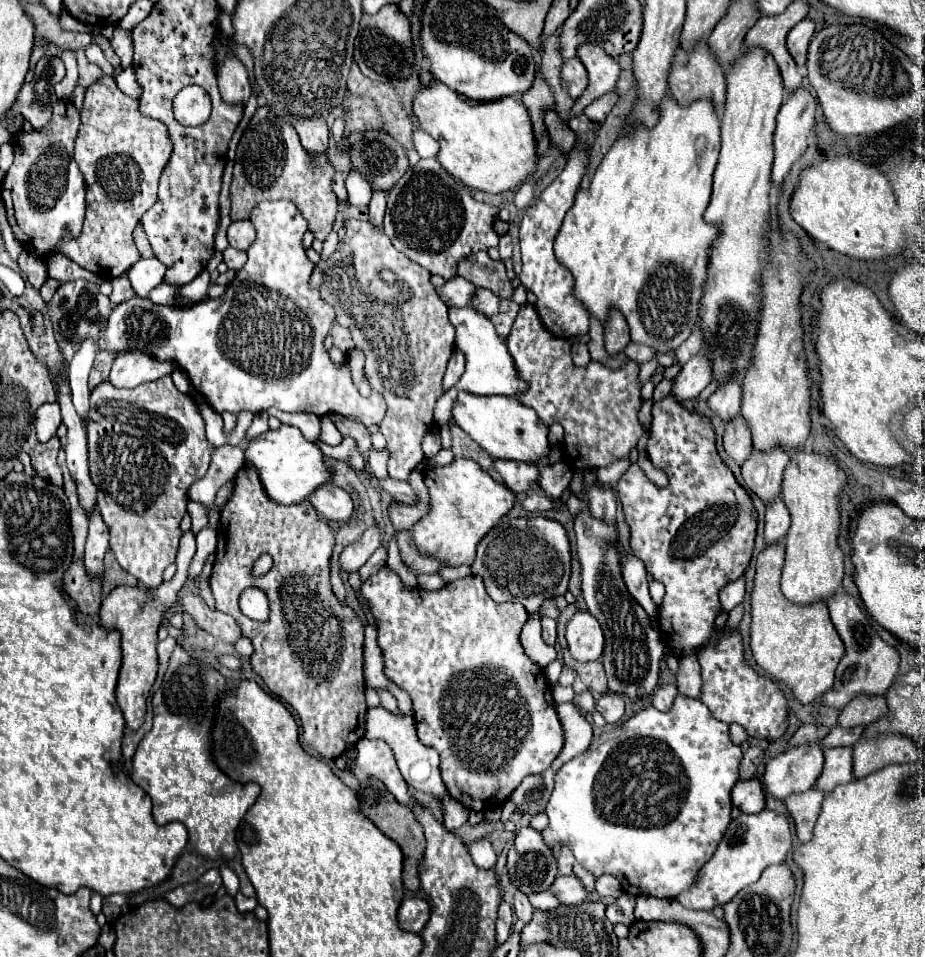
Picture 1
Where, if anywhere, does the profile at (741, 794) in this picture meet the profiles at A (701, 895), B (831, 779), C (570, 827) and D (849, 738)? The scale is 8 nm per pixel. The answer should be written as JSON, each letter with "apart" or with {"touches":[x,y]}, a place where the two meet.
{"A":{"touches":[753,813]},"B":"apart","C":{"touches":[731,791]},"D":"apart"}

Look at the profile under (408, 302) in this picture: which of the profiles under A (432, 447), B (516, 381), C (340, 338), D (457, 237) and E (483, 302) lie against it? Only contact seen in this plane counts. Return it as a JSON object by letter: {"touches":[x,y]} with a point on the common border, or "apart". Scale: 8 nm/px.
{"A":{"touches":[422,441]},"B":{"touches":[453,328]},"C":{"touches":[350,331]},"D":{"touches":[403,252]},"E":"apart"}

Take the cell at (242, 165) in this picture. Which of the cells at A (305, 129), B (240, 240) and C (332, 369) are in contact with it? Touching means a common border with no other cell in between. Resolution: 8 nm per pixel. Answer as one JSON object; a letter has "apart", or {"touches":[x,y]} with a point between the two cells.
{"A":{"touches":[302,144]},"B":{"touches":[241,219]},"C":{"touches":[286,199]}}

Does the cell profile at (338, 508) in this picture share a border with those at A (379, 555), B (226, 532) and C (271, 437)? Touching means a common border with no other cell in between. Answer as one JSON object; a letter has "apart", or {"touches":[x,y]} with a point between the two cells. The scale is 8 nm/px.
{"A":"apart","B":{"touches":[317,510]},"C":{"touches":[318,488]}}

